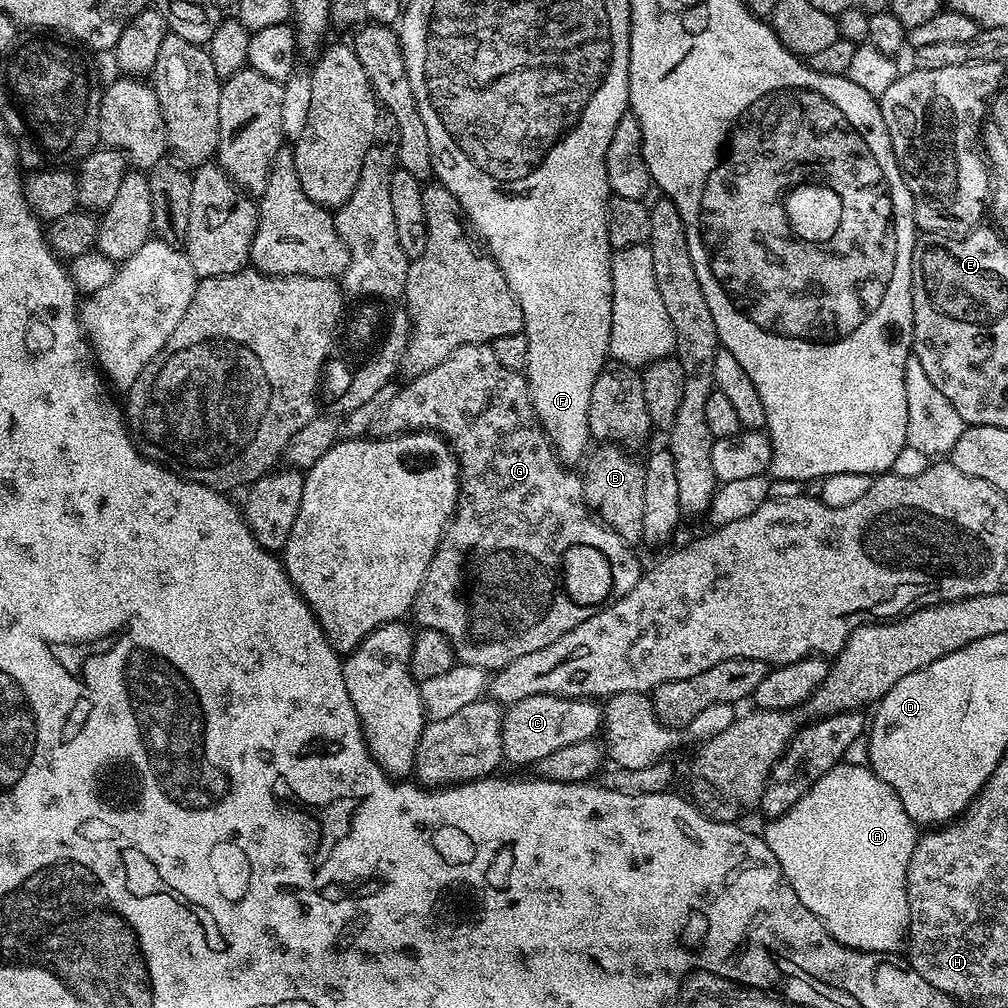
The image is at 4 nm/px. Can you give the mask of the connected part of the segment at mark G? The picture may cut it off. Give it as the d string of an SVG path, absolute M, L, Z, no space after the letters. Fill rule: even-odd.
M467 344L458 346L458 350L454 350L454 354L446 358L446 362L438 362L434 370L426 370L426 374L413 376L407 383L405 388L401 387L396 391L390 406L382 410L378 421L378 428L384 431L381 433L385 437L395 438L409 432L434 432L448 441L452 453L460 461L460 498L456 502L456 515L445 528L444 537L440 540L424 575L420 593L416 595L414 617L416 616L420 628L438 630L446 634L459 663L478 666L485 670L499 670L514 662L514 658L522 658L522 654L531 654L533 650L542 650L542 646L550 646L550 642L562 638L562 634L574 630L574 626L586 622L586 618L594 618L594 614L598 614L606 606L618 602L618 598L634 590L641 578L642 567L640 568L639 558L632 553L635 552L633 545L626 543L621 536L614 534L614 530L600 523L589 508L584 497L583 479L577 473L575 476L572 473L575 471L556 455L548 431L540 425L532 405L532 391L528 389L527 375L506 370L506 366L498 362L491 344ZM575 548L584 548L584 560L568 560Z

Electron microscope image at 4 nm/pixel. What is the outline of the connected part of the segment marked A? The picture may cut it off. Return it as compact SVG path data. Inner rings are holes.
M835 764L818 782L786 810L786 814L769 819L762 829L766 846L774 850L778 866L790 882L794 894L820 919L826 930L847 948L859 952L896 954L905 947L908 935L908 887L906 874L910 866L910 854L918 839L917 825L902 806L898 794L871 767Z

